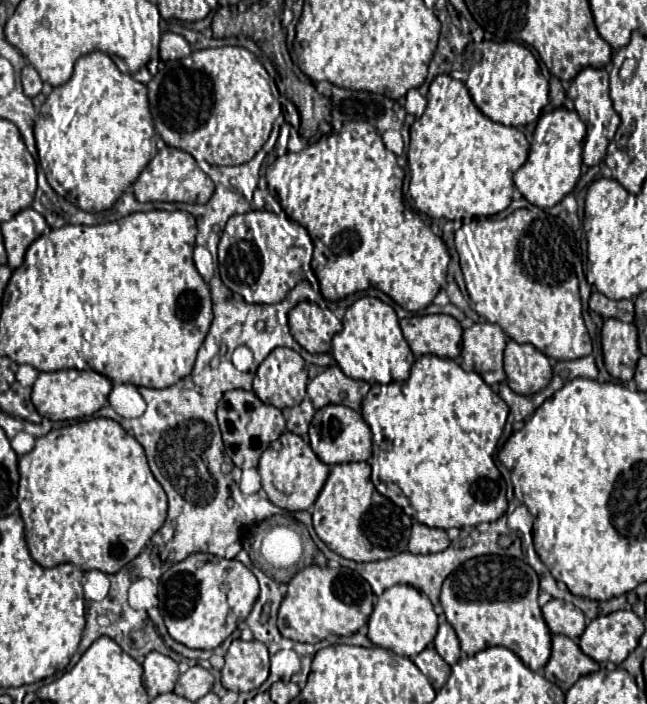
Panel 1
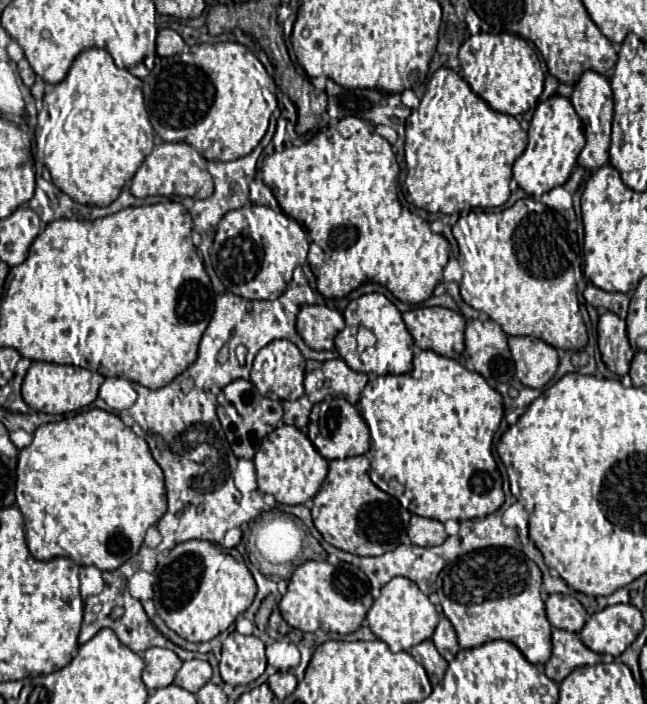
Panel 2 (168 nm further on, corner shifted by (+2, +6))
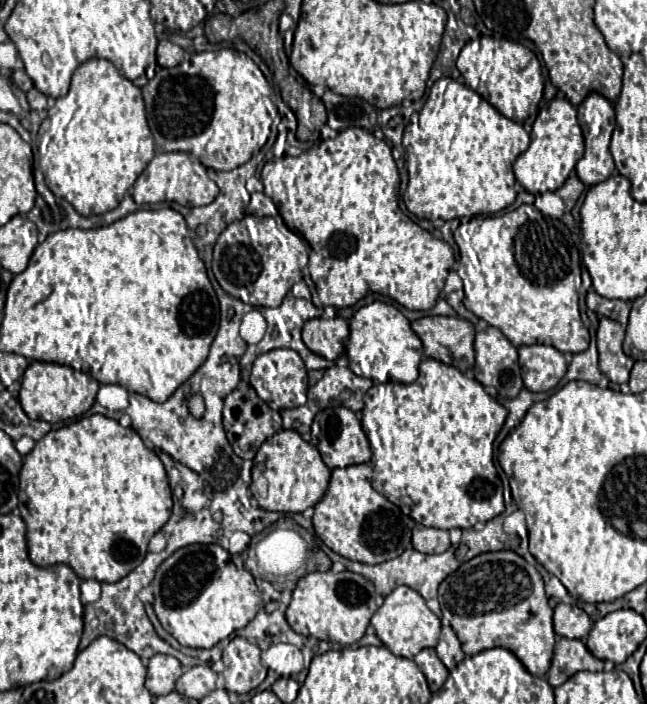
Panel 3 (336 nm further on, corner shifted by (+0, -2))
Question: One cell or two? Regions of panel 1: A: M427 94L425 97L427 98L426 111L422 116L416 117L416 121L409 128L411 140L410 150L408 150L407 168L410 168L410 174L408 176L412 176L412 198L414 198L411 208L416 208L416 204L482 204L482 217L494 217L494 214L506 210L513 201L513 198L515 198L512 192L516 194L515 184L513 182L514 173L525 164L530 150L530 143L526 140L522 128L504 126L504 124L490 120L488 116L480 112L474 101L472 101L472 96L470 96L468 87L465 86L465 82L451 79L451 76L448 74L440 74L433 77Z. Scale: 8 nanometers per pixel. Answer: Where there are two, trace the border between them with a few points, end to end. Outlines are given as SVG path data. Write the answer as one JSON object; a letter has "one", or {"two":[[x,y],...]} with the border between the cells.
{"A":"one"}

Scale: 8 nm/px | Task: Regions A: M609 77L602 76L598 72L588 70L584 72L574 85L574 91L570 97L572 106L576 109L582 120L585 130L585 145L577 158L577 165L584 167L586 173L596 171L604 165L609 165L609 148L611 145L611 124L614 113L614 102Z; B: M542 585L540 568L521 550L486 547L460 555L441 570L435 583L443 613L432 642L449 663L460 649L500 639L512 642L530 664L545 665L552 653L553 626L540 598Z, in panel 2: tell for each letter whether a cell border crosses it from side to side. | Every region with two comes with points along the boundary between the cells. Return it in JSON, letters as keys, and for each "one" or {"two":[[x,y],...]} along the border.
{"A":"one","B":{"two":[[441,615],[453,627],[457,643],[461,648]]}}

